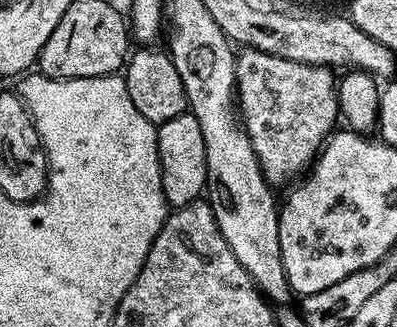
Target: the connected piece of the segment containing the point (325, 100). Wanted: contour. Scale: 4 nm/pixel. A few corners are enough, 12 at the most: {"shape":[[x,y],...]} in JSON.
{"shape":[[237,55],[238,115],[269,184],[337,127],[331,67]]}

